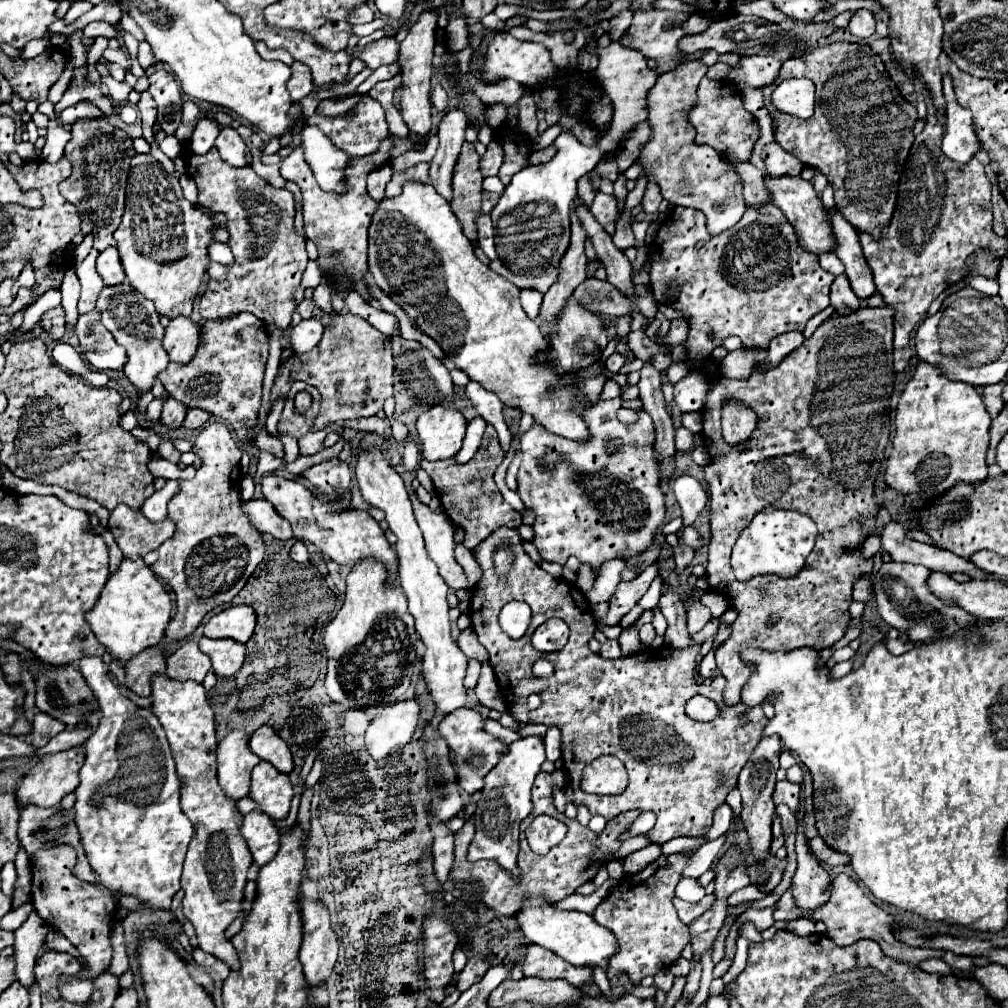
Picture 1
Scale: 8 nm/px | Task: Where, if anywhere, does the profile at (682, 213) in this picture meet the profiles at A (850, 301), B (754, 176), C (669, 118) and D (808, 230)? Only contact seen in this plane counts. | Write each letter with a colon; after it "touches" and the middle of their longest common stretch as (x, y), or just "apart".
A: touches (829, 292)
B: touches (759, 204)
C: touches (706, 219)
D: touches (792, 229)

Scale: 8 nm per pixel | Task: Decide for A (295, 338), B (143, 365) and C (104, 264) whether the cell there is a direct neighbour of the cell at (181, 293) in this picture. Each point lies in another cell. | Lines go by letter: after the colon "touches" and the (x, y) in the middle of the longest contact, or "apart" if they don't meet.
A: apart
B: touches (144, 296)
C: touches (121, 263)

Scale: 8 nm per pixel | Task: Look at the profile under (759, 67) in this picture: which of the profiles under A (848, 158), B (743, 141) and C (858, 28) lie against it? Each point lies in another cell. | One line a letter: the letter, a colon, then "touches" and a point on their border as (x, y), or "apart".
A: touches (776, 79)
B: touches (734, 83)
C: apart

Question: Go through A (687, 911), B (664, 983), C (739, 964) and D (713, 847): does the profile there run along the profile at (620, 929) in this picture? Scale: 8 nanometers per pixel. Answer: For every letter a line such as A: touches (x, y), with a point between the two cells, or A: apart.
A: touches (677, 913)
B: touches (660, 970)
C: apart
D: touches (685, 866)

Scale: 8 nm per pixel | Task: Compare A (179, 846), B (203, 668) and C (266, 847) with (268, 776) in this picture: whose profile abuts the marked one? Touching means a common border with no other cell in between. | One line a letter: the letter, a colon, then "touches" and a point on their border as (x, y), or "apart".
A: apart
B: apart
C: touches (266, 814)

